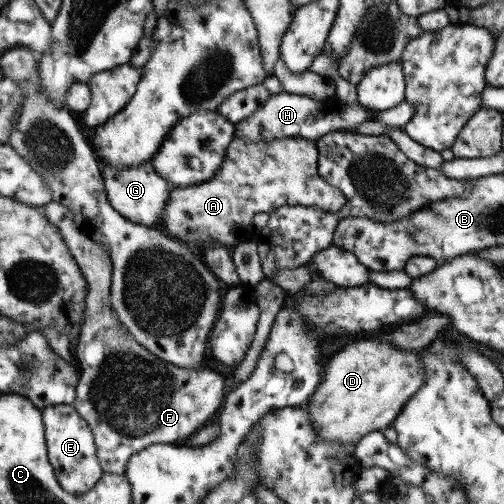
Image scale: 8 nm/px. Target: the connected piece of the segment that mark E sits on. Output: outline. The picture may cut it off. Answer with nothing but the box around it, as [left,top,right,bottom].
[42,405,104,495]

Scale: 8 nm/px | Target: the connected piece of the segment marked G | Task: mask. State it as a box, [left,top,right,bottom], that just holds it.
[101,161,175,229]

